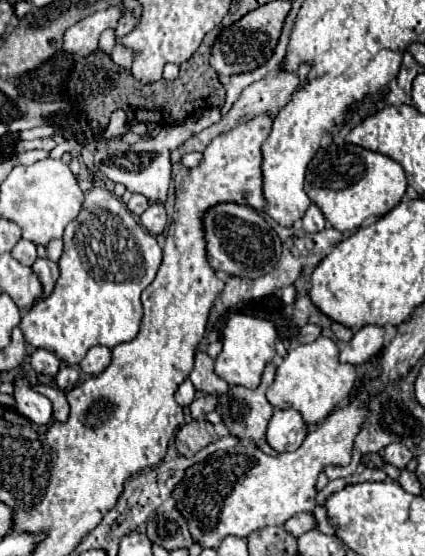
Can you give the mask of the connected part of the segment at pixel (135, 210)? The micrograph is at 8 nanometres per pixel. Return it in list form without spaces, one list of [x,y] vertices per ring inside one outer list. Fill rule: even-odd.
[[[133,194],[133,198],[127,202],[127,208],[131,214],[135,216],[141,216],[149,206],[149,200],[143,196],[143,194]]]

